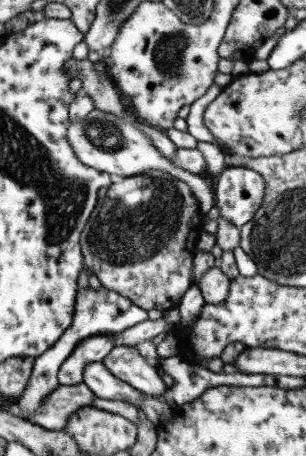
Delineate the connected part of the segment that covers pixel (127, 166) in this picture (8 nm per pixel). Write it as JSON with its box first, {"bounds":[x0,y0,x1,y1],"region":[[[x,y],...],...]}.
{"bounds":[66,108,214,216],"region":[[[95,108],[86,115],[84,120],[70,124],[66,136],[82,164],[108,173],[114,178],[130,177],[148,170],[163,170],[174,175],[178,180],[182,180],[193,190],[203,216],[211,208],[214,208],[214,188],[202,174],[192,174],[174,166],[155,148],[154,143],[151,143],[150,137],[144,131],[134,128],[130,122],[118,117],[115,114],[105,113]]]}

